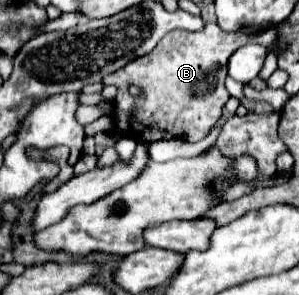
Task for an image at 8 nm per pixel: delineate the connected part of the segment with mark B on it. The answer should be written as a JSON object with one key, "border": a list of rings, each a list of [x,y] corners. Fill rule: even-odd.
{"border":[[[205,23],[205,27],[201,31],[171,31],[167,33],[151,53],[141,55],[133,61],[129,61],[125,67],[121,67],[119,71],[111,73],[107,79],[103,79],[105,85],[117,85],[119,93],[115,99],[115,125],[117,129],[125,135],[125,137],[135,137],[137,141],[159,141],[159,139],[175,139],[181,135],[187,135],[187,139],[191,143],[201,141],[203,137],[207,137],[207,133],[211,131],[211,127],[219,121],[223,105],[227,103],[227,99],[231,97],[225,89],[225,77],[227,77],[227,57],[231,57],[231,53],[247,43],[261,43],[261,45],[273,45],[277,41],[277,27],[273,29],[265,29],[261,33],[253,33],[253,35],[241,35],[239,31],[235,33],[227,33],[223,31],[217,23]],[[129,85],[139,85],[143,87],[145,95],[143,99],[133,99],[127,89]]]}

